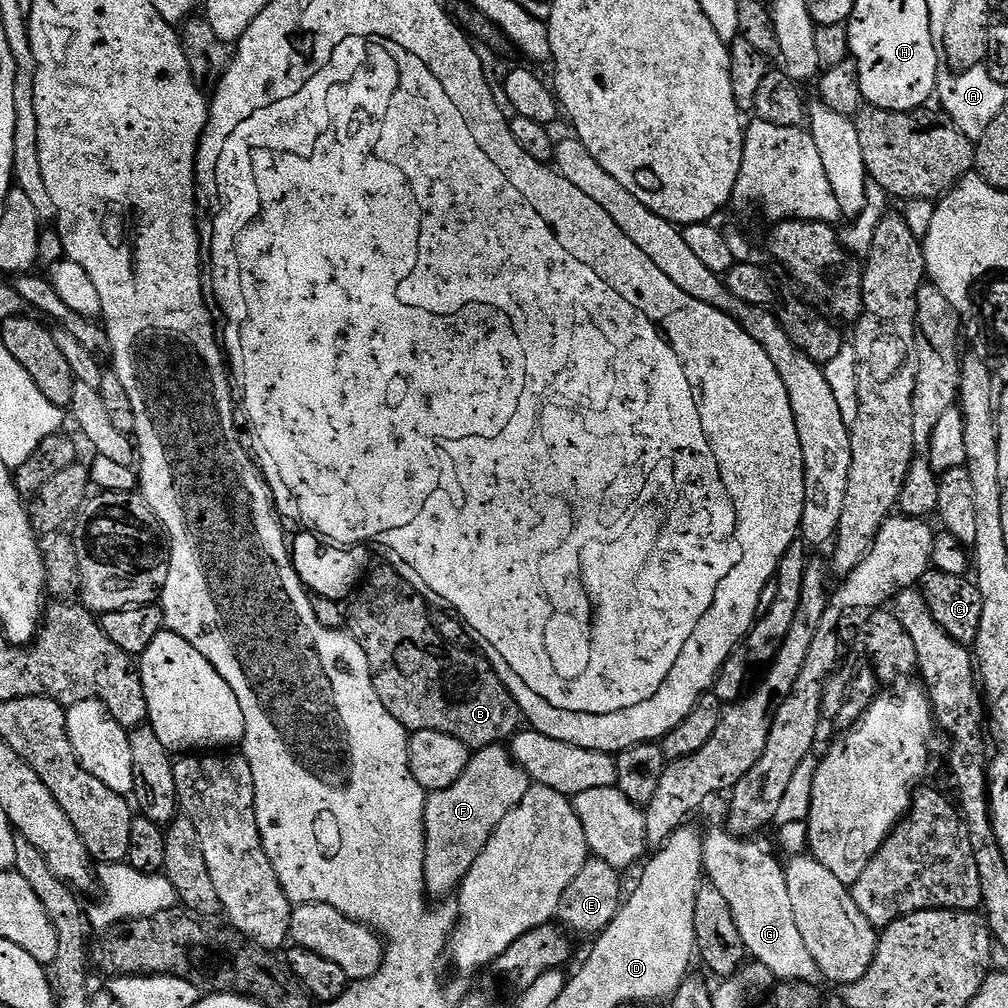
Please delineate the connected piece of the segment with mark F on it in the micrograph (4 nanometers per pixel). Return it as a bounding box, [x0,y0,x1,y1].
[424,744,530,898]

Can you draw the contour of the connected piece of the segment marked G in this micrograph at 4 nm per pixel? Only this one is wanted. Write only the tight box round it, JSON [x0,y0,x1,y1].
[703,828,820,981]

